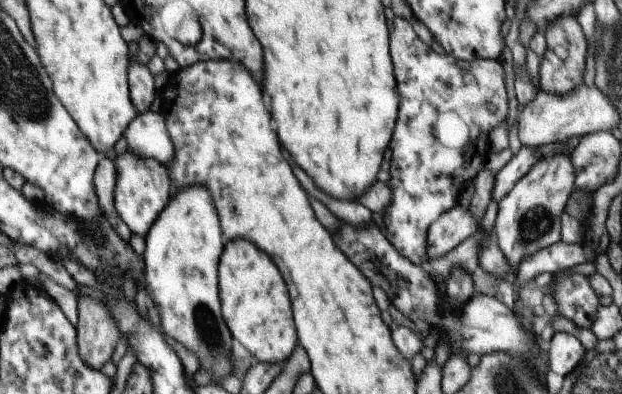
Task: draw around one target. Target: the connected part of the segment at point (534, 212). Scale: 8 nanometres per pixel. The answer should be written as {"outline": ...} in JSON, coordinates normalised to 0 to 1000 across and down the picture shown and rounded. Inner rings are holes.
{"outline":[[[902,386],[867,401],[828,475],[801,510],[793,604],[820,670],[831,685],[841,652],[900,612],[902,543],[923,485],[918,388]]]}

